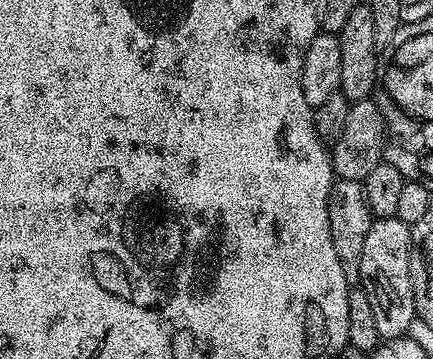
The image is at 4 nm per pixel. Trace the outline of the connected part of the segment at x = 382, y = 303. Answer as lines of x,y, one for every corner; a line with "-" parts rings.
398,217
376,218
371,231
367,231
363,255
359,255
359,288
371,302
375,324
379,326
379,335
383,339
406,336
411,323
417,320
411,279
412,250
412,228

